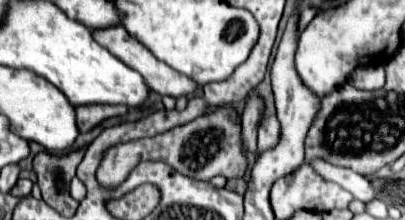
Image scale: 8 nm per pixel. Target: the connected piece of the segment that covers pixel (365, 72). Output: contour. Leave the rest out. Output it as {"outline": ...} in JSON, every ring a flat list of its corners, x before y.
{"outline":[[380,65,370,67,356,67,348,79,348,83,356,89,380,89,384,85,384,69]]}

